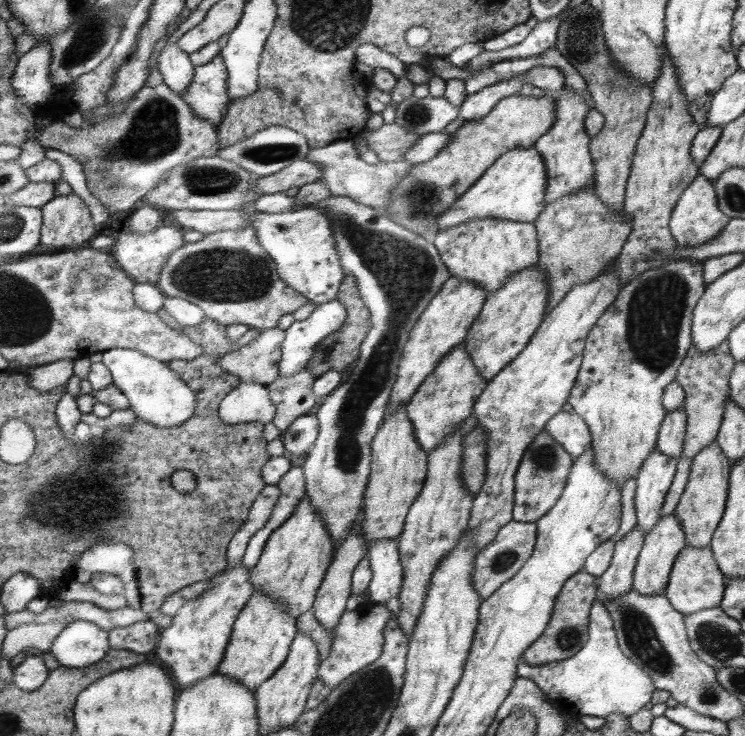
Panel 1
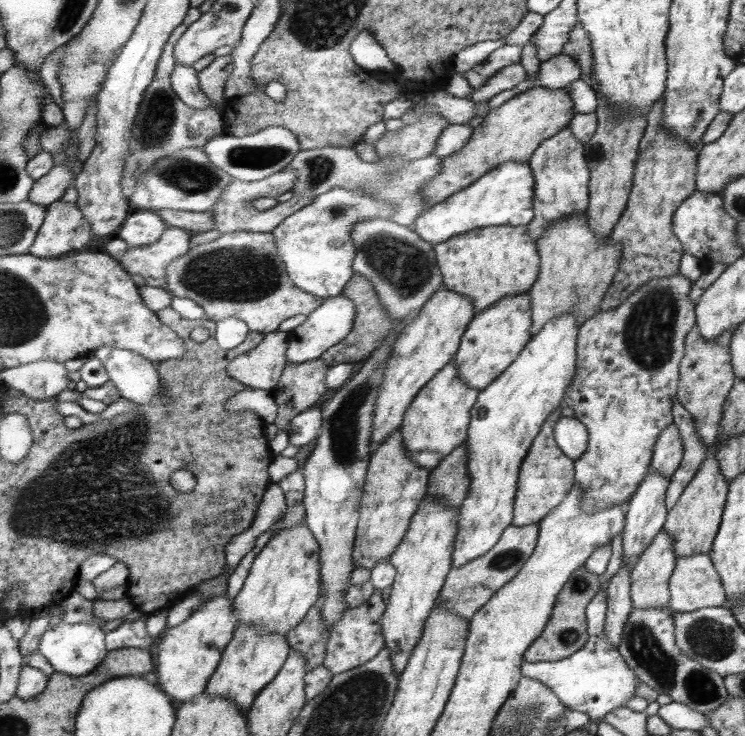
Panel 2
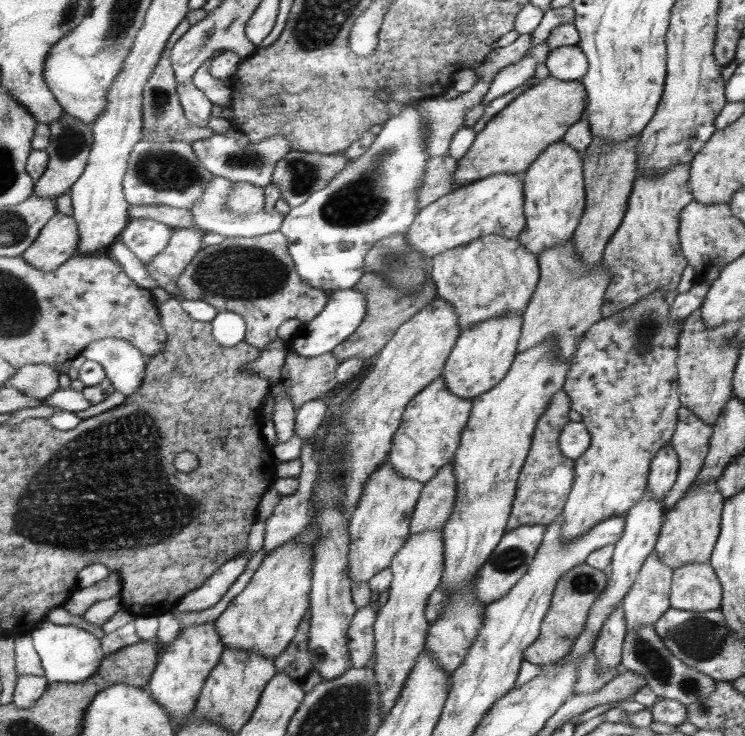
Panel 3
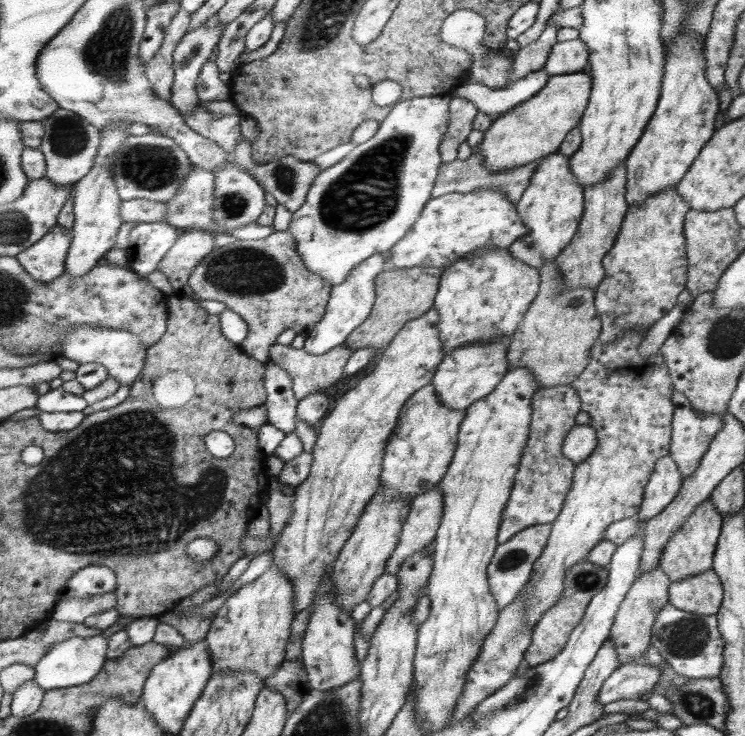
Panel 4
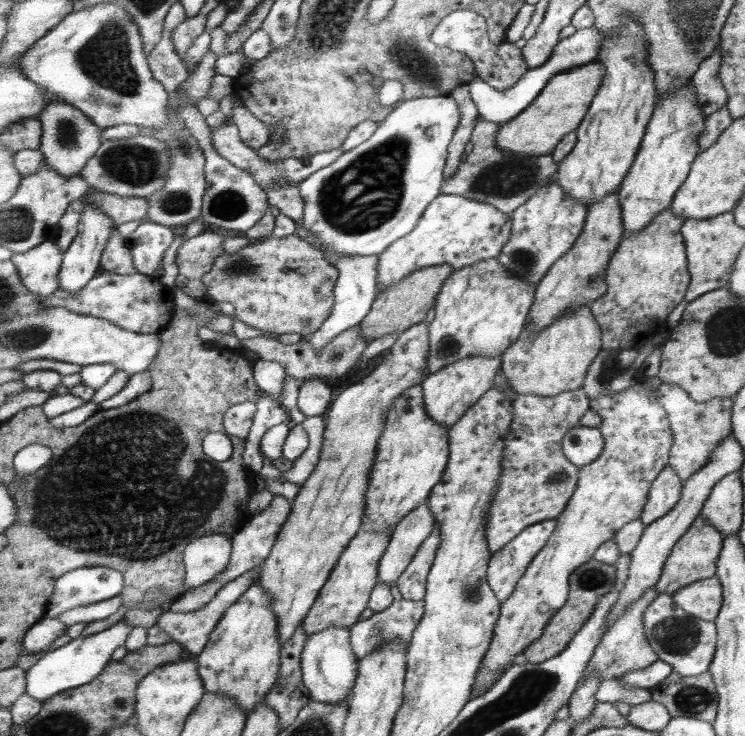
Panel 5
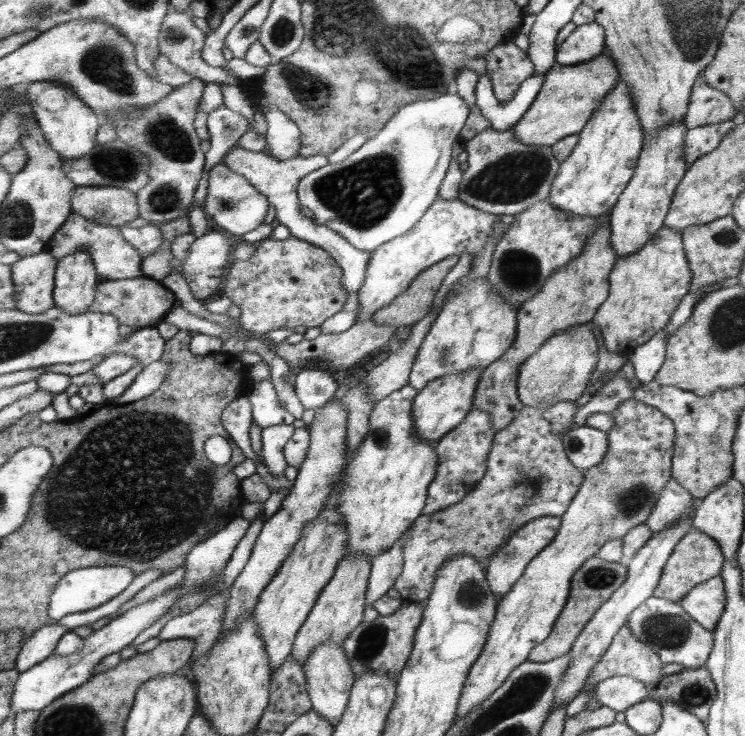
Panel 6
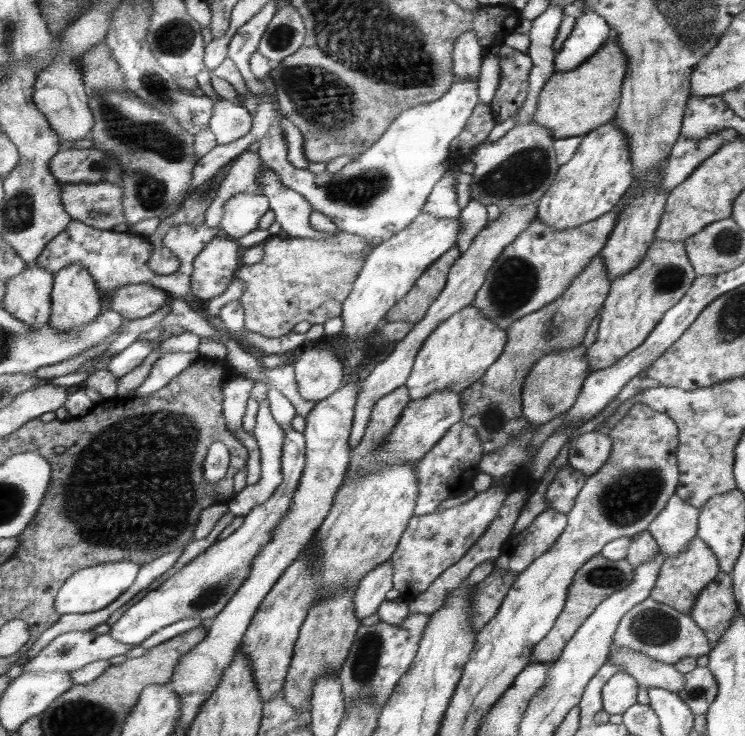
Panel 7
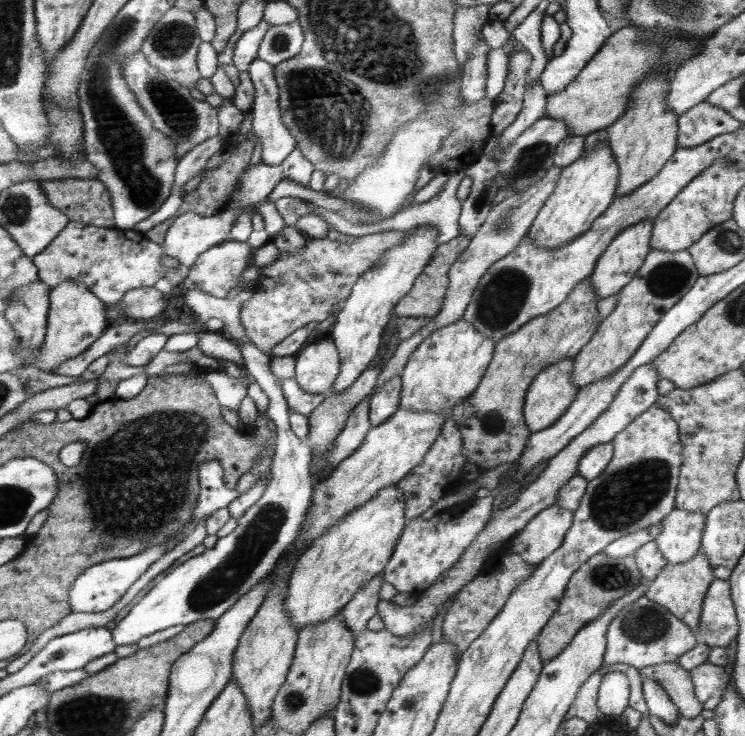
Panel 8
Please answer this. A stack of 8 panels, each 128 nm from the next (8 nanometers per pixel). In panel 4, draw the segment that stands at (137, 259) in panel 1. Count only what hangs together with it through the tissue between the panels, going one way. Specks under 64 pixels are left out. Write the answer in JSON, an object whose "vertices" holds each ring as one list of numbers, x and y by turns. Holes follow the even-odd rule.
{"vertices":[[199,229,182,230,173,248,163,257,161,263,159,263,157,272,161,272,167,276,167,279,171,282,171,286,175,289,175,295,194,298,195,290,189,284,189,278,192,277,192,273,197,268,197,265,201,264,205,260,205,257,209,256,209,253,213,252,213,249,216,247,214,232]]}

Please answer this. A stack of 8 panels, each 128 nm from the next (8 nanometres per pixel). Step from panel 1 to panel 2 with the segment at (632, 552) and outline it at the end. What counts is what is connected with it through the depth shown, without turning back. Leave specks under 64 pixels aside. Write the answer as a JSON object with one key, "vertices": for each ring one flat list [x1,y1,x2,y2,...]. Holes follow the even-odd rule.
{"vertices":[[619,565,617,572,607,579,605,587,605,637,617,648,625,623,633,609,631,600,631,570,627,565]]}

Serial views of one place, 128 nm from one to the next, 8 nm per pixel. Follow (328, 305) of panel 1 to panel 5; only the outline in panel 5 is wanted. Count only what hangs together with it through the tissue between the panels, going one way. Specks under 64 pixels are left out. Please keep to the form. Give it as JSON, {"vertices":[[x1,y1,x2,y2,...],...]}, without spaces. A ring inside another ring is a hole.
{"vertices":[[331,250,327,253,329,253,328,260,340,271,340,278,335,289,335,307,333,307,329,318,325,320,324,325,316,333,313,333,309,340,317,350,321,350,323,346,333,342,343,332,360,325,373,310,373,303,380,293,378,278,380,255,341,256,341,254,331,252]]}

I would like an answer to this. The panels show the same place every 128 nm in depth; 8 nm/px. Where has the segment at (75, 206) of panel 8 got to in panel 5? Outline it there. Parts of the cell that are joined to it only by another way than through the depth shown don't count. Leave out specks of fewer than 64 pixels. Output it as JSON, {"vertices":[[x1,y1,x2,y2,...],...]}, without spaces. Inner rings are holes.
{"vertices":[[90,191,84,200,101,205,119,225,133,222,133,220,144,222,148,218,149,208,151,208,151,203,147,198,121,196,102,191]]}

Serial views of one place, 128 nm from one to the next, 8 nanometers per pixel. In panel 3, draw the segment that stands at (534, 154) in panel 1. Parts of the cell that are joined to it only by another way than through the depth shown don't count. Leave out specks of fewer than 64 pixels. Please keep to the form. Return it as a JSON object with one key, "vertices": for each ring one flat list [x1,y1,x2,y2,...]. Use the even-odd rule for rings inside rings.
{"vertices":[[497,173,442,196,417,213,416,220,406,233,409,243,433,258,492,234,519,238,528,221,525,214,525,183,521,177,523,175,518,173]]}

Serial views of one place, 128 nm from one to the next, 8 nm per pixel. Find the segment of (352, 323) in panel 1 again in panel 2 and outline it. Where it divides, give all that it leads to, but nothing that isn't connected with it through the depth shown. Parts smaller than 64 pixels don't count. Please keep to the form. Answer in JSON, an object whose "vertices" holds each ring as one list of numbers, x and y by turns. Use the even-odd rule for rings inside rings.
{"vertices":[[356,273,352,281,345,286,344,295,349,296,353,300,353,304,357,308,357,317,355,317,355,325,353,325,353,329,347,335,346,340,337,343,333,348,323,353,321,359,327,365,363,361,385,341,385,337,389,337,391,333,397,332,402,326,401,322,395,322,395,320,389,318,388,311,385,310,384,304,381,303,376,287,361,274]]}

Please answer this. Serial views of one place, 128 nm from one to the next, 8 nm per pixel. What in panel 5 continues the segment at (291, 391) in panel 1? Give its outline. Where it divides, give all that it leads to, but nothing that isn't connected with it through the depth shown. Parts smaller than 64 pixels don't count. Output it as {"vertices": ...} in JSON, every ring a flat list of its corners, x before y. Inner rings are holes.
{"vertices":[[360,325,343,332,333,342,330,342,327,346,323,346,321,350,317,350,310,341,304,340,289,345,282,344,275,337,261,336,257,339,241,340,243,347,259,352,259,358,280,362,287,369,288,374,291,374,301,385,303,382,307,382,307,380,313,380,313,378,325,380,326,378,345,376,359,362,365,347,369,343,371,342,361,334]]}

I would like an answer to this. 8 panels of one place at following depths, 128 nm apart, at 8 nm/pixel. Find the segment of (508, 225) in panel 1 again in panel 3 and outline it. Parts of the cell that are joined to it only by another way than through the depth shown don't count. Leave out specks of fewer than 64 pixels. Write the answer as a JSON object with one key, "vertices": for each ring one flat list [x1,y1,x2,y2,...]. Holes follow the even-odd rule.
{"vertices":[[492,234,477,238,467,245,438,254,431,258,431,264,430,274,436,283,437,294,455,305,462,331,493,317,501,317,507,313,524,313,540,281,540,259,523,245,518,237,509,238]]}

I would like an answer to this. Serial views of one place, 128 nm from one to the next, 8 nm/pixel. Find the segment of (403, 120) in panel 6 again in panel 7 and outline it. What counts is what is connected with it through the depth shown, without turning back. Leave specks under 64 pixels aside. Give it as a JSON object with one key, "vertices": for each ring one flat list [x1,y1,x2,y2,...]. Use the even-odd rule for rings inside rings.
{"vertices":[[455,80,449,92,437,101,407,109,381,139,368,151,354,158,341,171,313,174,300,169,288,159,287,147,282,129,281,116,273,98,267,94,256,96,257,112,253,114,253,129,238,142,213,147,203,155,193,170,193,190,201,184,211,183,219,170,248,150,251,143,259,141,258,154,263,164,275,169,285,186,296,190,309,200,315,211,321,212,337,224,342,233,357,234,373,246,405,230,423,213,433,188,451,166,451,140,455,140,473,114,479,100,477,80]]}

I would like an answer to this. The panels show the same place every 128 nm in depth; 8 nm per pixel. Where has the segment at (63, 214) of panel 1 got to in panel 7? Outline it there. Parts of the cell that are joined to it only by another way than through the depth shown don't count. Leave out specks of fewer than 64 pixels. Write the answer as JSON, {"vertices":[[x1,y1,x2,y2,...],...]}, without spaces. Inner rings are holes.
{"vertices":[[38,262,37,264,28,263,28,266,29,268,20,277,13,278,11,282,8,282,8,293,5,294,3,308,25,321,27,325,31,325,33,329,39,329,41,325,50,321,52,316,52,292,56,276]]}

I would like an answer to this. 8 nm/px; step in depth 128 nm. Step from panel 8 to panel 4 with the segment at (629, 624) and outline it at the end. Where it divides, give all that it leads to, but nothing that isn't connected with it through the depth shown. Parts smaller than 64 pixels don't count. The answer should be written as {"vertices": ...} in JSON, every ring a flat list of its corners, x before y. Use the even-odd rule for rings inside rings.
{"vertices":[[667,602,658,611,652,625,650,643,675,673,690,679,717,678,721,672,721,650,724,645,717,624,717,618,713,614,699,616,687,613]]}

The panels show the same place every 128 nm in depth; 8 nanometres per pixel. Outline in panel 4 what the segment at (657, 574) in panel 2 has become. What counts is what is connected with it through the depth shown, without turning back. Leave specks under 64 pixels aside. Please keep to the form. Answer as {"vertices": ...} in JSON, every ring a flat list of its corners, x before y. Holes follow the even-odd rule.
{"vertices":[[659,567,649,569,647,573,639,572,636,580,621,601,615,621,611,629,611,641,615,643,617,661,619,664,642,664,641,657,645,656,645,647,650,643,651,628,655,623,658,611,668,602,669,579]]}

